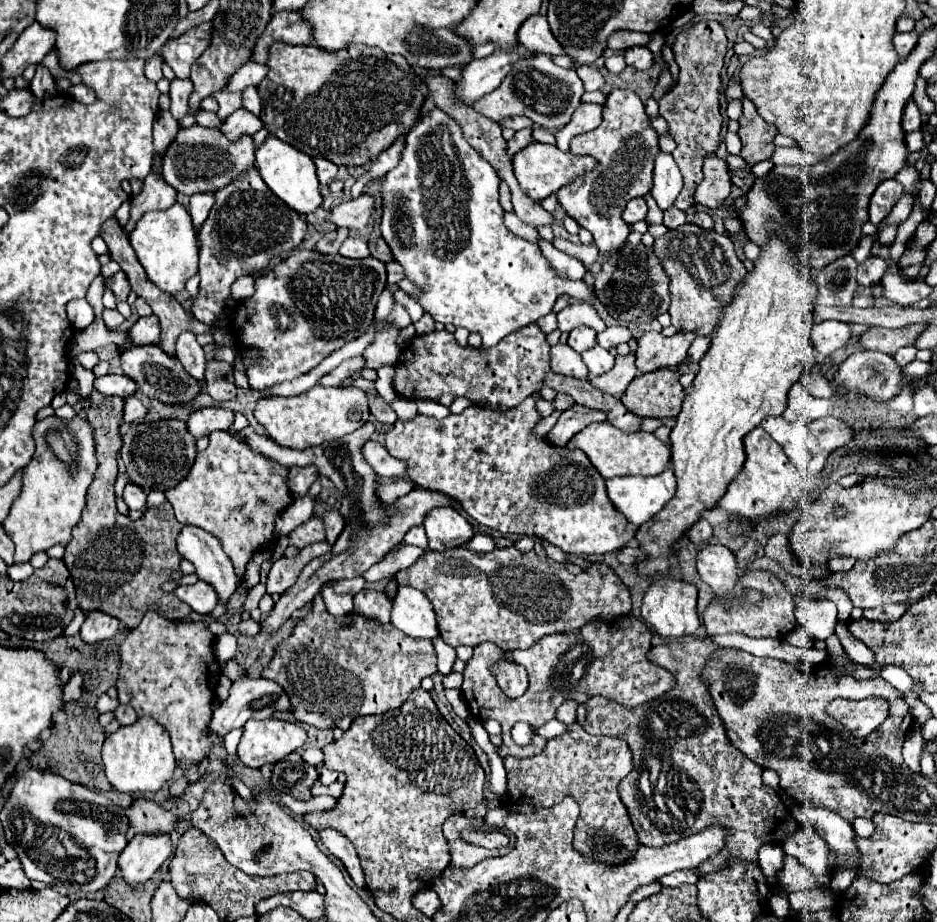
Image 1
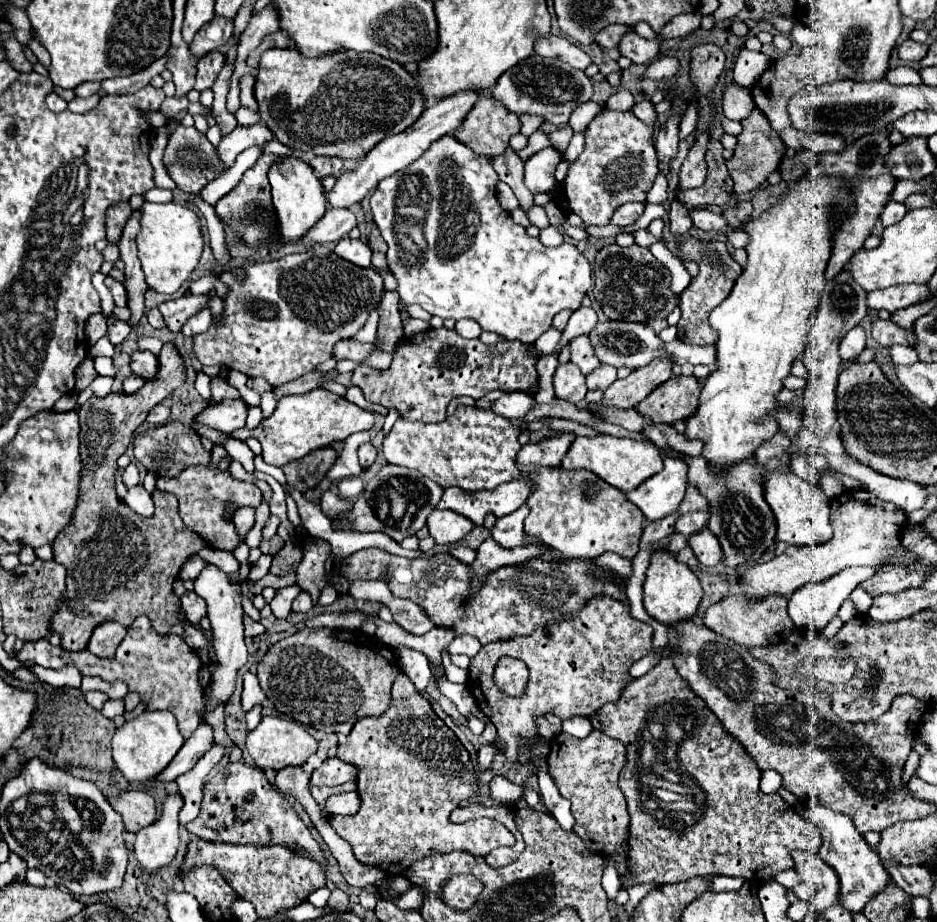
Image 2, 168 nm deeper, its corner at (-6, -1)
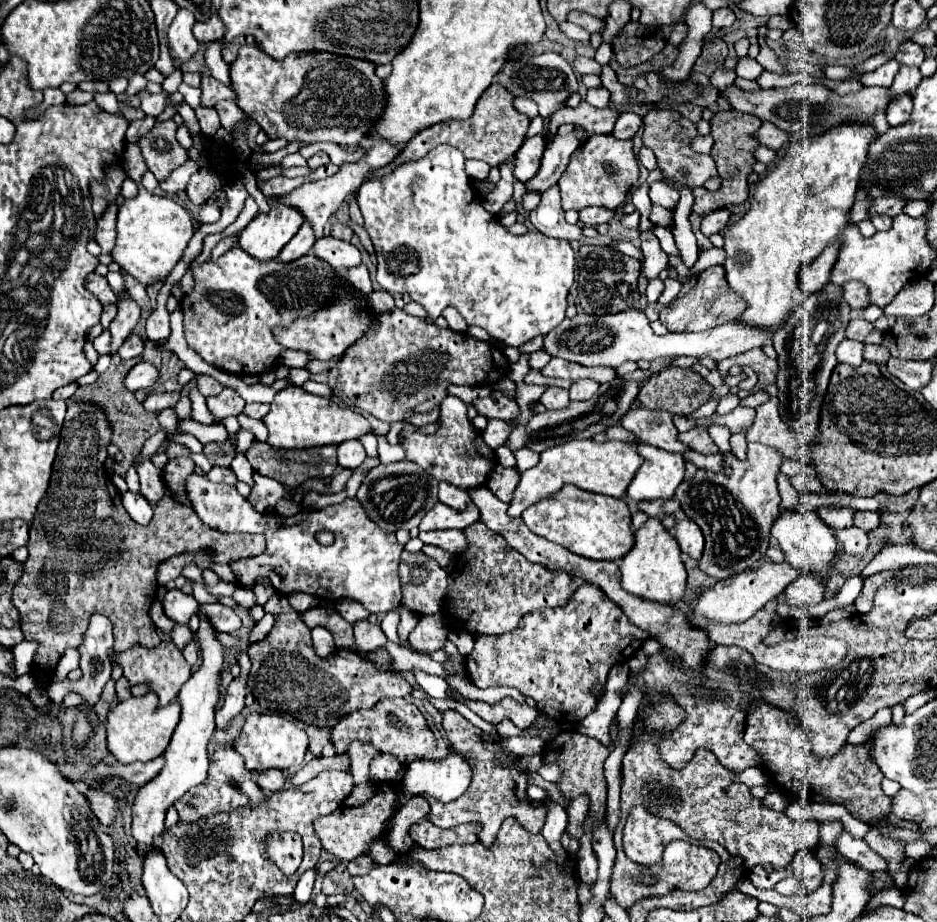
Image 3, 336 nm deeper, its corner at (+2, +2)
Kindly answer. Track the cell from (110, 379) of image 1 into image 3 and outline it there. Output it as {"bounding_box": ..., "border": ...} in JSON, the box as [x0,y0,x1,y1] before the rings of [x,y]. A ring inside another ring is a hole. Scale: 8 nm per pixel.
{"bounding_box":[124,362,158,392],"border":[[[138,362],[134,368],[128,370],[128,374],[124,376],[124,386],[132,392],[142,390],[142,388],[152,388],[154,382],[158,380],[158,370],[152,364],[146,362]]]}

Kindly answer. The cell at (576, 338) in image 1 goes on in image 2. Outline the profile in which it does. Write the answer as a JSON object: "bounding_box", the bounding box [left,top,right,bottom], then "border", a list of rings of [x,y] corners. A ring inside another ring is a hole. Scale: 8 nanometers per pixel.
{"bounding_box":[570,335,600,375],"border":[[[580,335],[570,341],[570,363],[578,365],[584,375],[600,367],[598,359],[594,359],[594,351],[590,351],[590,341],[586,339],[586,335]]]}

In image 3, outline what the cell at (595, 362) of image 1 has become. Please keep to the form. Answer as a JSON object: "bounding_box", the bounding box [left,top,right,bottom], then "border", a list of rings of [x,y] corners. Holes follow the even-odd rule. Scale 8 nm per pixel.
{"bounding_box":[570,380,600,400],"border":[[[576,380],[570,386],[570,400],[588,400],[598,388],[600,384],[596,380]]]}

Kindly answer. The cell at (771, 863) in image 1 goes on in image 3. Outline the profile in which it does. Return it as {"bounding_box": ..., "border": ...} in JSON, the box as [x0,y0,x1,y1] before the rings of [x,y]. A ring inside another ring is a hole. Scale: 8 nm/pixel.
{"bounding_box":[774,876,800,896],"border":[[[788,876],[788,878],[780,880],[780,882],[774,886],[774,890],[776,890],[778,894],[782,894],[782,896],[796,896],[800,888],[798,888],[798,880],[794,880],[794,876]]]}

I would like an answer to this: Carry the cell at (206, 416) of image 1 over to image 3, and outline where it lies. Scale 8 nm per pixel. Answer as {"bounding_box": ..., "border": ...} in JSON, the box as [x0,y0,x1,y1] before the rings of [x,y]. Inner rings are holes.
{"bounding_box":[206,388,244,420],"border":[[[224,388],[218,396],[206,398],[208,410],[216,420],[228,418],[228,416],[238,416],[244,410],[244,400],[230,388]]]}

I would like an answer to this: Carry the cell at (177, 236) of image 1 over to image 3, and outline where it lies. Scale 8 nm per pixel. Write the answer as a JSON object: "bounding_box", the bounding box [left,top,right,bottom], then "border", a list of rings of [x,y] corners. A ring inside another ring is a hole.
{"bounding_box":[112,186,194,284],"border":[[[140,186],[136,198],[122,200],[118,206],[118,238],[112,250],[112,258],[140,284],[162,284],[180,260],[192,236],[194,224],[188,210],[184,210],[172,198],[150,194],[144,186]]]}

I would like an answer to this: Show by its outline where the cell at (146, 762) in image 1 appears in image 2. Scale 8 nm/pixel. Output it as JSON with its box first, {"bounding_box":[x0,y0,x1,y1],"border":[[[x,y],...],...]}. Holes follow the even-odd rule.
{"bounding_box":[112,711,184,781],"border":[[[144,711],[138,717],[124,721],[112,737],[114,763],[128,781],[154,779],[154,775],[158,775],[174,759],[182,745],[184,737],[180,735],[176,717],[170,711]]]}

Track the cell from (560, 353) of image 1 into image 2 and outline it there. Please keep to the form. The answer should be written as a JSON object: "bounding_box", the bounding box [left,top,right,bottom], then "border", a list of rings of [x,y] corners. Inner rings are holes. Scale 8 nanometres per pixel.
{"bounding_box":[554,363,586,403],"border":[[[572,363],[560,365],[554,373],[556,399],[578,403],[586,395],[586,377]]]}

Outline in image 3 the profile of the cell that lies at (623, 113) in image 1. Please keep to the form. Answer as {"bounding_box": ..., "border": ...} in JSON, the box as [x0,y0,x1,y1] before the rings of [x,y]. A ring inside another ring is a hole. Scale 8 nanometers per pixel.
{"bounding_box":[558,134,640,210],"border":[[[594,134],[570,156],[570,164],[558,180],[562,208],[582,210],[588,206],[604,206],[616,210],[626,202],[632,188],[638,186],[638,178],[640,168],[634,154],[634,142],[618,140],[612,134]]]}

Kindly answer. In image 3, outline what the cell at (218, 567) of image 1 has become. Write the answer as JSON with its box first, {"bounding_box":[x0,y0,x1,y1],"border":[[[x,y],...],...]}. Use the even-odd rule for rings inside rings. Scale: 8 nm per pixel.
{"bounding_box":[132,616,224,848],"border":[[[200,616],[200,628],[196,632],[200,652],[202,652],[202,666],[190,676],[190,680],[182,686],[178,700],[180,700],[180,722],[172,734],[172,740],[164,752],[166,766],[162,772],[144,784],[134,800],[132,806],[132,836],[138,844],[144,844],[150,848],[154,844],[154,836],[162,834],[166,830],[164,816],[166,810],[192,786],[206,780],[208,772],[208,740],[216,728],[214,724],[214,712],[216,704],[220,702],[220,682],[222,682],[222,666],[224,666],[224,646],[218,640],[218,632],[214,632],[214,626],[206,616]]]}

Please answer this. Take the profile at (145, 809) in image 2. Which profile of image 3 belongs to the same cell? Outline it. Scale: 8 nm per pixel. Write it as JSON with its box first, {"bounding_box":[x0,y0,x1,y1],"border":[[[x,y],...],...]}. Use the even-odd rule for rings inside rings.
{"bounding_box":[86,788,118,826],"border":[[[92,788],[86,792],[86,798],[92,806],[92,812],[96,814],[96,818],[104,824],[104,826],[110,826],[114,824],[116,816],[118,816],[118,798],[104,792],[104,790],[98,790],[98,788]]]}

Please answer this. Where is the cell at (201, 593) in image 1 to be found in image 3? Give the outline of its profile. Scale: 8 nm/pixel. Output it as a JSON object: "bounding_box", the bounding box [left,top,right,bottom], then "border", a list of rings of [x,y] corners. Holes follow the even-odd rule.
{"bounding_box":[164,588,198,624],"border":[[[174,588],[166,594],[164,602],[164,612],[178,624],[188,624],[190,616],[198,612],[198,602],[192,594],[184,594],[180,588]]]}

